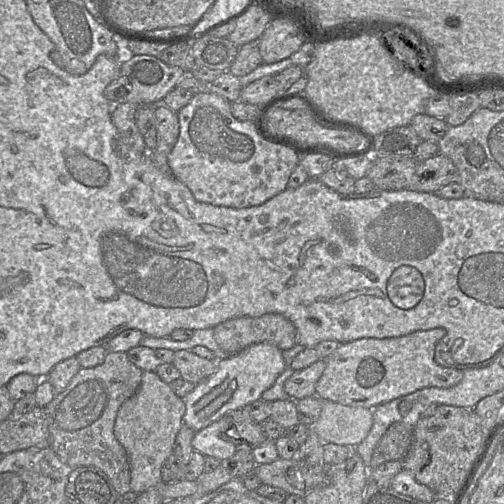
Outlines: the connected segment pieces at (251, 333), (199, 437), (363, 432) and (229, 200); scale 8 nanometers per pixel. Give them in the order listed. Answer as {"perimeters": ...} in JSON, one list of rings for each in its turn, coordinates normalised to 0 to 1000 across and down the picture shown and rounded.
{"perimeters":[[[[548,621],[462,631],[425,649],[425,671],[450,706],[510,681],[536,681],[563,696],[589,685],[587,663],[583,643]]],[[[435,833],[387,859],[381,871],[381,887],[405,905],[448,913],[462,905],[468,885],[438,869],[438,847]]],[[[639,794],[639,813],[637,813],[637,821],[631,833],[623,839],[623,843],[611,843],[611,845],[621,845],[621,851],[637,867],[637,871],[641,871],[643,879],[663,879],[669,883],[687,883],[687,885],[708,885],[728,867],[728,863],[732,861],[738,849],[738,843],[740,843],[740,812],[724,810],[724,808],[681,804],[677,800],[661,798],[655,794]]],[[[427,185],[385,187],[377,202],[351,222],[355,268],[333,310],[333,325],[343,349],[365,363],[395,401],[458,413],[512,409],[569,375],[573,351],[595,323],[595,313],[579,296],[514,270],[500,240],[464,234],[458,208]]]]}

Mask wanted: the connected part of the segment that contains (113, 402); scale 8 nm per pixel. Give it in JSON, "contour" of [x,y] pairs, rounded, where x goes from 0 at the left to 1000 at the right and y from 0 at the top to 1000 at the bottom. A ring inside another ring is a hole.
{"contour":[[[214,698],[200,722],[179,730],[161,730],[145,746],[131,772],[111,782],[107,792],[87,808],[99,859],[97,887],[119,913],[143,931],[155,927],[198,931],[216,946],[236,982],[260,974],[260,940],[252,899],[226,863],[226,841],[236,810],[274,774],[282,744],[284,736],[256,714],[250,698]]]}

